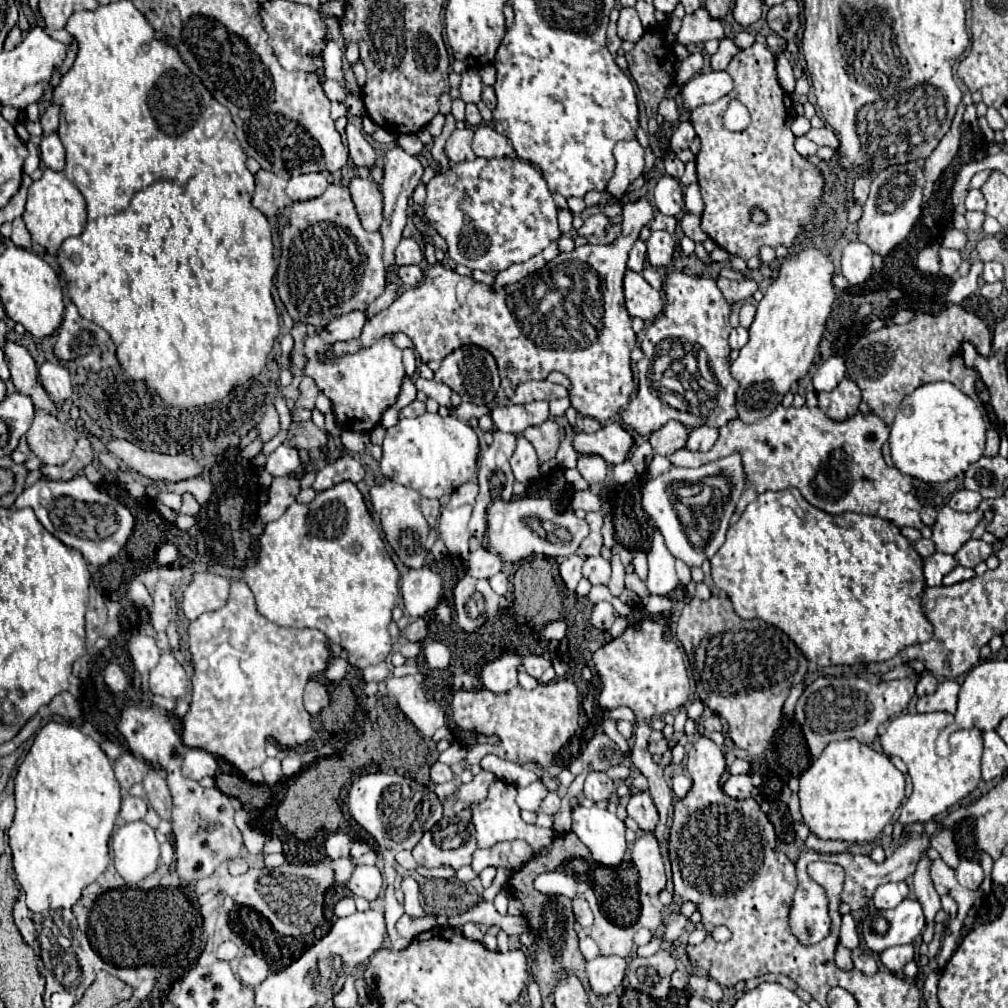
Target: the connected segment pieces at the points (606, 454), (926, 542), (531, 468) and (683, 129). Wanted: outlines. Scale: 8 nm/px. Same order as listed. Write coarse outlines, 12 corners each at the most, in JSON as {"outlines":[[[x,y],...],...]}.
{"outlines":[[[620,423],[592,435],[576,433],[580,455],[600,455],[608,465],[626,459],[632,437]],[[932,539],[914,541],[914,549],[922,559],[928,559],[932,549]],[[526,439],[510,457],[514,477],[524,485],[538,479],[538,459]],[[680,123],[670,145],[678,153],[690,147],[696,133],[692,123]]]}

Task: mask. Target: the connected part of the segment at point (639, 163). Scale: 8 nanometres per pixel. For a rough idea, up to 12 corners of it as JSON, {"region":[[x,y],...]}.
{"region":[[638,139],[618,141],[616,171],[606,191],[622,197],[644,171]]}

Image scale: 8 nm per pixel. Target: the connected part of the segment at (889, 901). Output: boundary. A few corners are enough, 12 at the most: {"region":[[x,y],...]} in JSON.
{"region":[[884,883],[872,899],[876,909],[892,909],[908,897],[908,885]]}

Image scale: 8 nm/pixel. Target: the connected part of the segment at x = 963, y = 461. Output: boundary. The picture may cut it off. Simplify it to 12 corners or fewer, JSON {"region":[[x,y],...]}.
{"region":[[952,383],[918,387],[890,427],[894,467],[964,475],[988,424]]}

